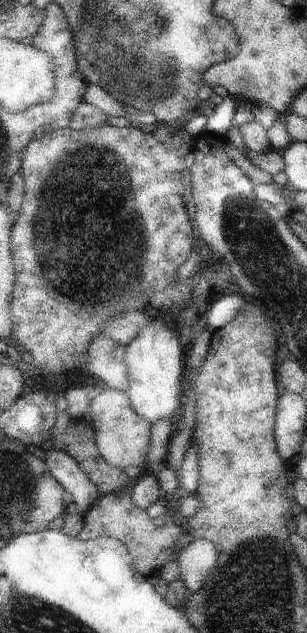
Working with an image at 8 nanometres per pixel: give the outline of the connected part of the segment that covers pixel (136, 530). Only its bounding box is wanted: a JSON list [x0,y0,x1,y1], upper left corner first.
[77,488,186,577]

